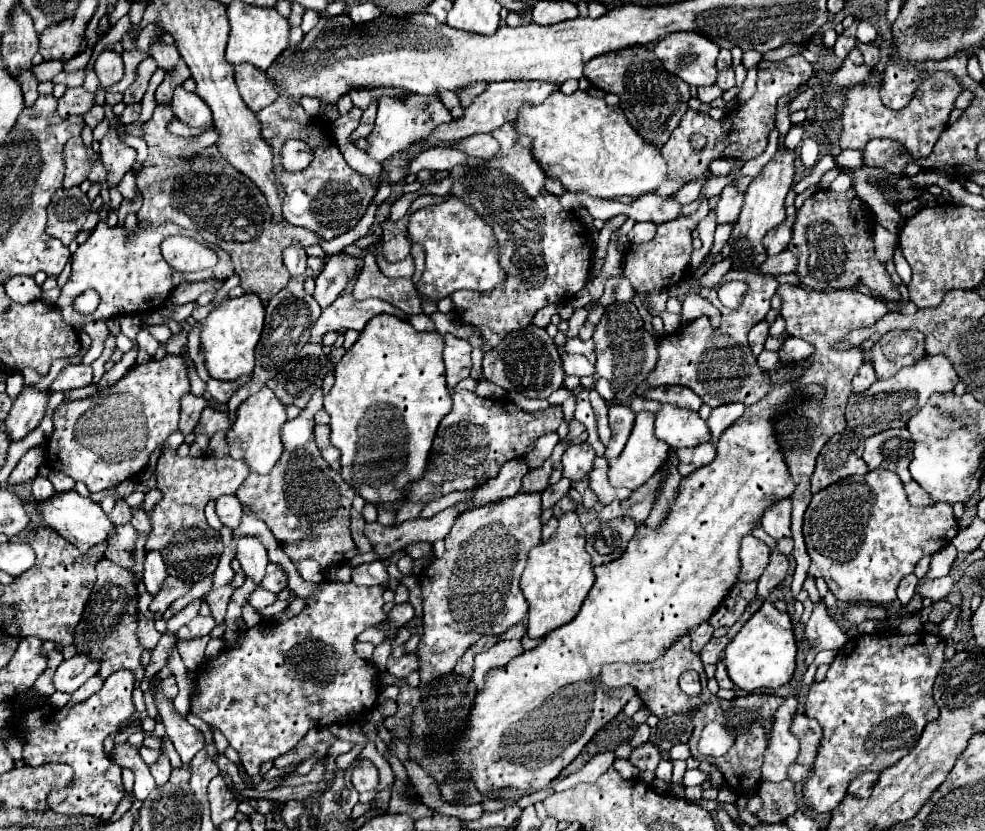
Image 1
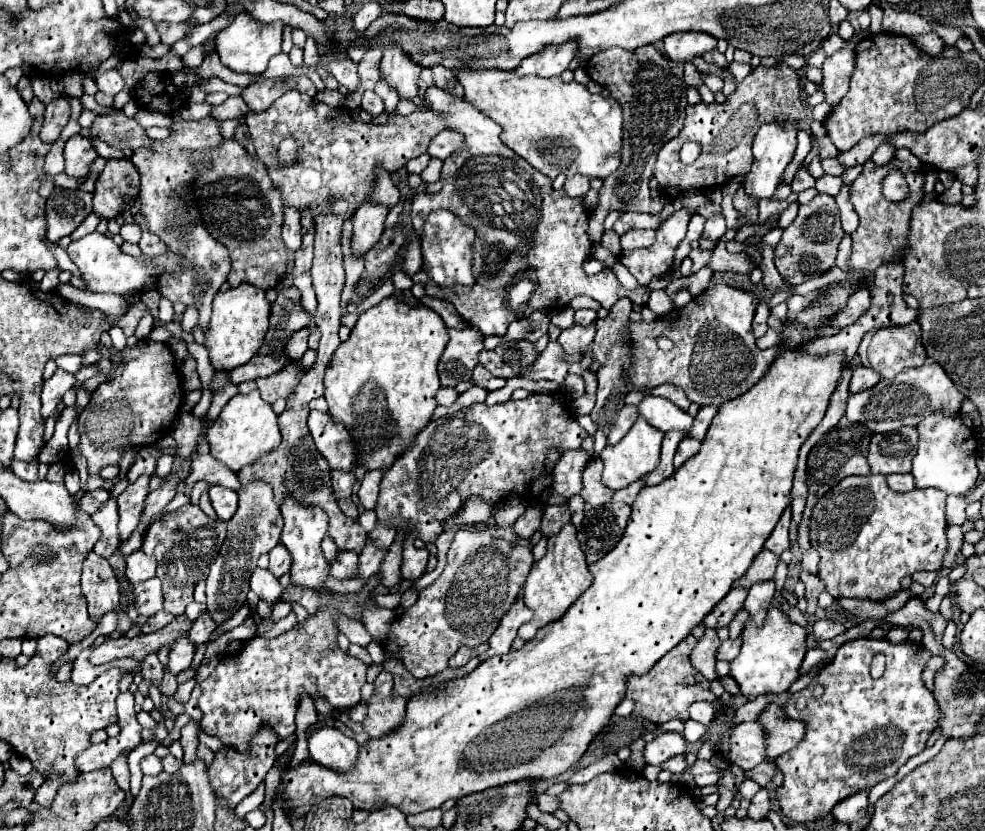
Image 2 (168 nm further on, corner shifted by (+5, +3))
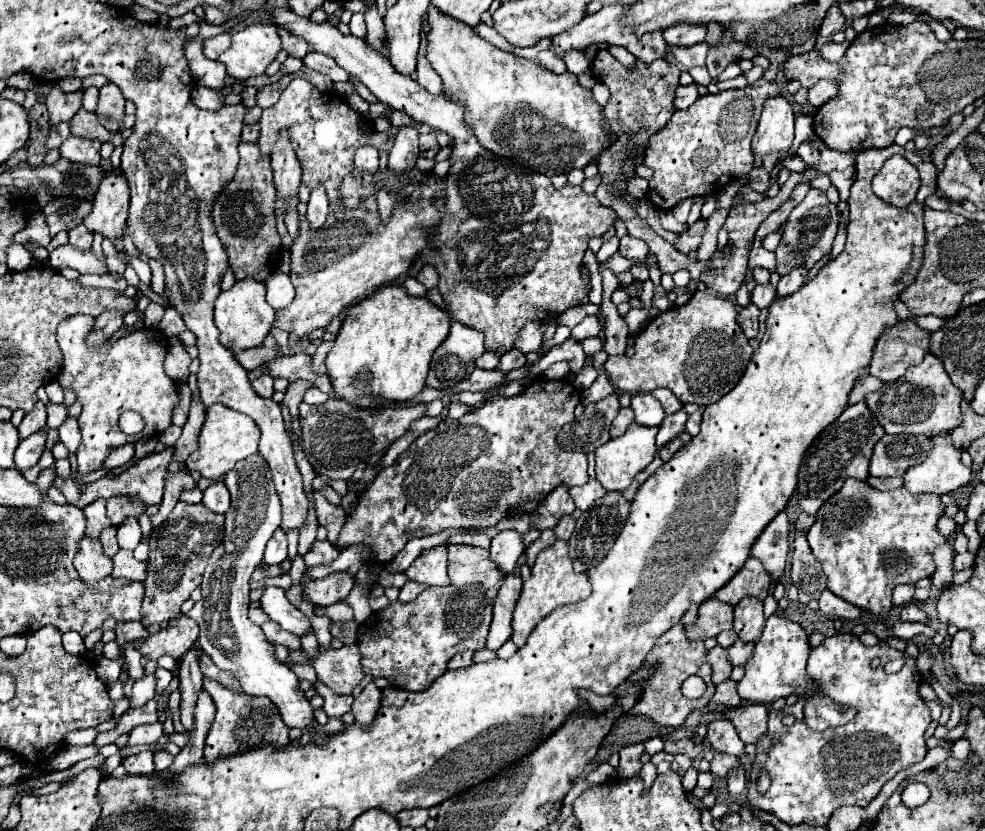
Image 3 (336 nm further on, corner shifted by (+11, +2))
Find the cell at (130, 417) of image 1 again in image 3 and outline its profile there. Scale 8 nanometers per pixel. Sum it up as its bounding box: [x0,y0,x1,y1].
[57,315,179,475]

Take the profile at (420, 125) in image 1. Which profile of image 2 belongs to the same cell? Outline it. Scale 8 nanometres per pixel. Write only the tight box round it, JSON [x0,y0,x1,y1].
[381,50,421,102]

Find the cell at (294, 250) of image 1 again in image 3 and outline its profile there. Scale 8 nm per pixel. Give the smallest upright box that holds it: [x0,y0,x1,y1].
[271,131,301,203]

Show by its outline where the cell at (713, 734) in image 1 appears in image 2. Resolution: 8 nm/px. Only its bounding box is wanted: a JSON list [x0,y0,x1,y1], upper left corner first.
[729,722,767,770]

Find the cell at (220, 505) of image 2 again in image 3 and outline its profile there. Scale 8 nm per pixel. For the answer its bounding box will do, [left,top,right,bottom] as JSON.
[203,481,229,513]

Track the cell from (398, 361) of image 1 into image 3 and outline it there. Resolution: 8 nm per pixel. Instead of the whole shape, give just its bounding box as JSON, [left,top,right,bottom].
[327,285,451,407]

